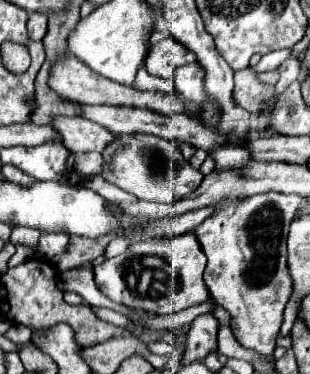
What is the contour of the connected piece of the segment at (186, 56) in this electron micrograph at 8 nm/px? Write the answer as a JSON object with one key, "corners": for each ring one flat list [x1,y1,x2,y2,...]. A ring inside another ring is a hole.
{"corners":[[168,37,168,39,160,41,158,45,150,47,144,65,146,65,150,75,162,77,162,79,170,79,172,73,178,67,182,67,182,65,186,65,186,63,190,63,194,59,196,57,184,45,180,45,172,37]]}

